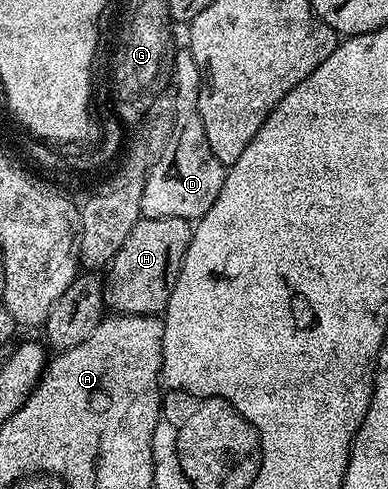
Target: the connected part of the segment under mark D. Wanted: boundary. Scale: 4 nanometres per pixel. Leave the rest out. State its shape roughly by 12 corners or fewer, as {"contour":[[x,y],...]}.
{"contour":[[189,48],[172,57],[172,135],[142,217],[197,222],[226,169],[212,155]]}

